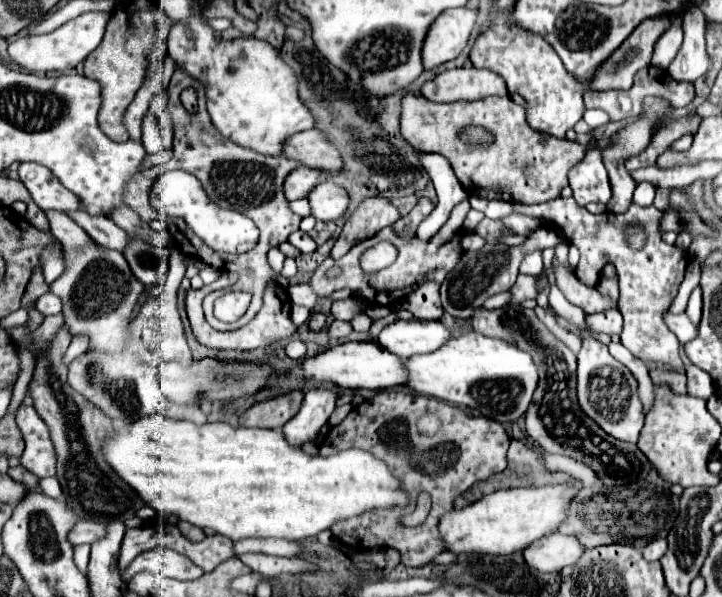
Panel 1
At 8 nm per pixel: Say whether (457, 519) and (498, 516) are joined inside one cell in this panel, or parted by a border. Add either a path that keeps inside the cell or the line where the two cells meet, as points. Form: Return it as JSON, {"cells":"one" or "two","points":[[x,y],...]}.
{"cells":"one","points":[[478,511]]}

